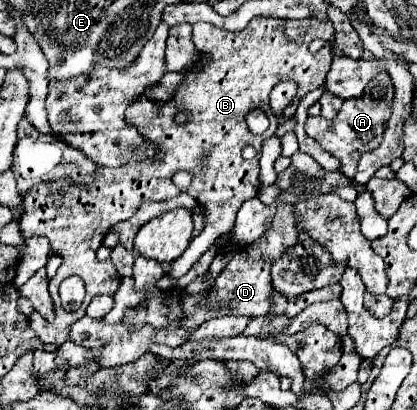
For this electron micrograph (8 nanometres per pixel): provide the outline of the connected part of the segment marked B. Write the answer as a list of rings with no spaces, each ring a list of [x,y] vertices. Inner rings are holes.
[[[256,17],[256,19],[252,19],[248,23],[248,27],[244,31],[238,31],[238,33],[222,31],[222,29],[218,29],[214,25],[208,25],[208,23],[196,23],[192,39],[196,43],[196,49],[200,49],[200,53],[210,55],[210,63],[208,65],[198,63],[192,71],[188,71],[172,101],[168,101],[168,103],[154,103],[150,99],[138,99],[138,101],[134,101],[126,109],[126,123],[130,123],[132,127],[136,127],[138,133],[144,139],[148,139],[148,141],[152,141],[152,143],[158,145],[158,157],[152,157],[152,159],[146,159],[146,161],[130,161],[122,169],[98,167],[96,181],[92,181],[88,185],[72,185],[70,181],[50,181],[50,183],[40,183],[40,185],[32,187],[26,193],[26,197],[24,197],[24,213],[20,217],[20,231],[22,231],[22,235],[24,237],[46,235],[50,239],[52,251],[64,259],[64,265],[58,269],[58,273],[50,281],[50,297],[52,297],[54,315],[56,315],[54,323],[44,320],[37,311],[34,311],[28,318],[29,327],[40,337],[40,341],[52,343],[52,345],[60,347],[64,341],[70,339],[70,335],[68,335],[70,333],[70,325],[86,315],[86,307],[92,301],[92,297],[96,297],[96,295],[114,295],[116,293],[116,289],[120,285],[120,275],[118,275],[116,267],[110,261],[96,261],[96,249],[102,245],[102,239],[108,233],[108,229],[112,225],[124,221],[124,219],[130,219],[144,201],[148,201],[148,199],[150,201],[166,201],[166,199],[172,199],[174,195],[178,195],[180,189],[172,183],[174,173],[178,173],[178,171],[192,171],[194,173],[194,179],[192,179],[192,185],[188,187],[188,193],[204,207],[206,225],[204,225],[204,231],[190,241],[190,245],[184,251],[184,255],[168,265],[168,277],[182,277],[198,261],[198,257],[204,255],[204,251],[210,245],[214,245],[224,233],[232,231],[238,209],[242,207],[242,203],[246,199],[256,197],[258,189],[260,189],[260,181],[258,181],[258,175],[260,175],[260,165],[258,165],[260,155],[256,155],[250,161],[244,161],[242,159],[242,149],[246,145],[252,145],[260,153],[260,147],[262,147],[264,139],[272,137],[274,131],[276,131],[276,125],[278,125],[278,117],[270,109],[270,91],[280,81],[286,81],[286,79],[294,81],[298,85],[298,91],[296,91],[292,103],[284,109],[284,115],[294,115],[300,99],[308,91],[314,91],[314,89],[318,89],[318,87],[324,85],[326,73],[328,73],[330,63],[332,63],[332,53],[330,53],[330,45],[328,43],[318,53],[310,53],[308,45],[314,39],[332,41],[334,35],[335,29],[331,21],[319,22],[312,18],[292,20],[276,19],[276,17]],[[178,105],[188,111],[188,123],[184,123],[184,125],[178,125],[174,121],[174,113],[176,113]],[[252,109],[264,111],[268,115],[268,119],[270,119],[270,127],[262,135],[250,133],[250,129],[246,125],[246,113],[250,113]],[[204,153],[208,153],[208,165],[206,167],[200,165]],[[68,275],[78,275],[86,283],[86,299],[84,299],[84,303],[80,305],[80,309],[76,313],[62,311],[60,301],[58,301],[58,285]]]

